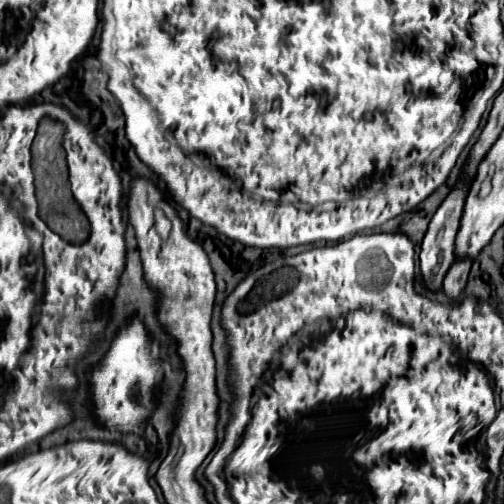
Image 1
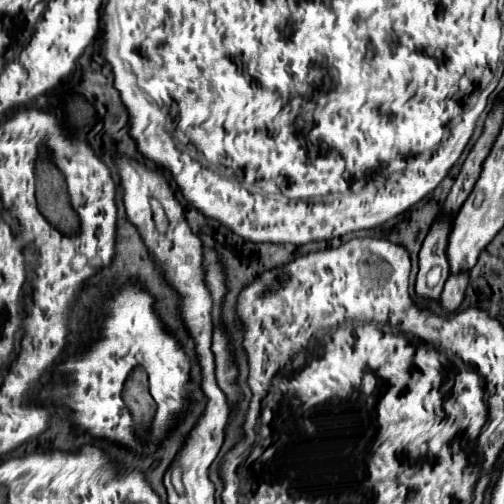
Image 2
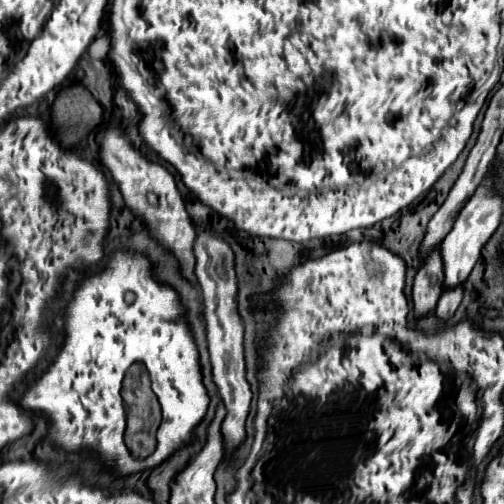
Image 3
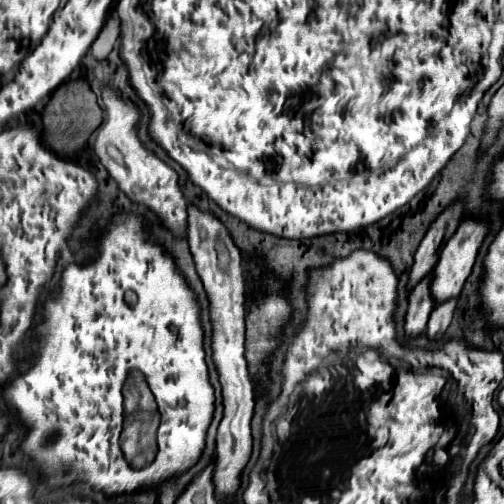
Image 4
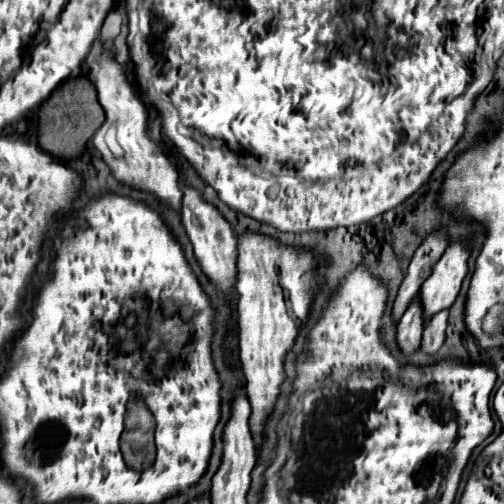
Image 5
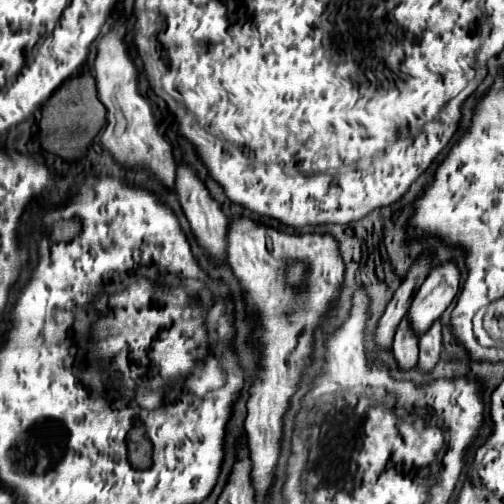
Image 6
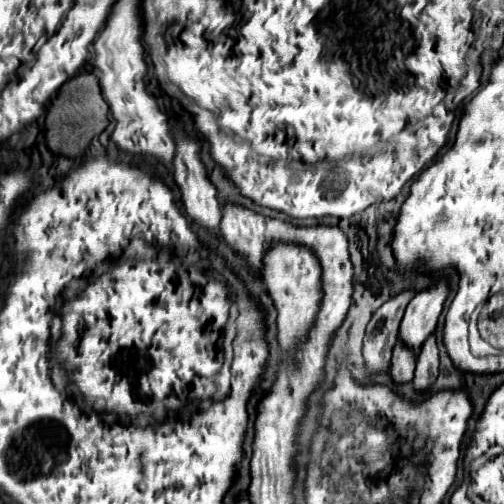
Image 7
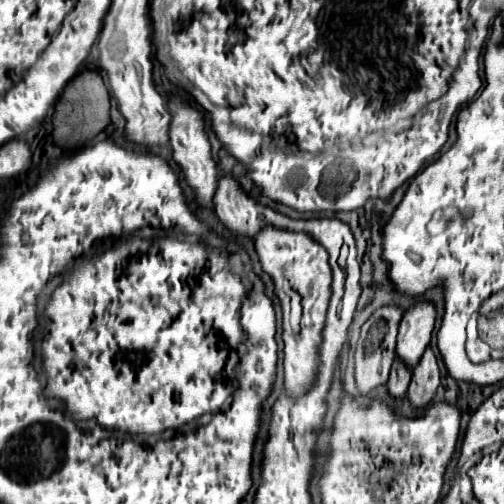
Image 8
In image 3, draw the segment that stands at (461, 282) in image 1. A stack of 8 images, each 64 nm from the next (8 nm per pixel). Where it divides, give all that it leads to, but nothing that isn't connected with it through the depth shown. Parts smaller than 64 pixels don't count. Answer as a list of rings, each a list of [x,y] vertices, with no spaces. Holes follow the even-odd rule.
[[[462,286],[454,288],[454,290],[448,290],[448,292],[442,292],[442,296],[438,300],[438,306],[434,310],[436,318],[440,322],[452,318],[454,312],[456,312],[456,308],[458,308],[458,304],[460,304],[460,300],[462,300]]]

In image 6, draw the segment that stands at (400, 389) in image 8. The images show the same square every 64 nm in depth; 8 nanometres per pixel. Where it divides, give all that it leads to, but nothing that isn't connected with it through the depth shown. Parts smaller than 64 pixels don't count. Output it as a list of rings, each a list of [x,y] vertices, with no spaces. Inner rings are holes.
[[[402,320],[400,328],[396,330],[394,344],[392,344],[392,354],[396,358],[398,368],[404,370],[404,372],[412,370],[418,362],[418,338],[412,334],[406,320]]]

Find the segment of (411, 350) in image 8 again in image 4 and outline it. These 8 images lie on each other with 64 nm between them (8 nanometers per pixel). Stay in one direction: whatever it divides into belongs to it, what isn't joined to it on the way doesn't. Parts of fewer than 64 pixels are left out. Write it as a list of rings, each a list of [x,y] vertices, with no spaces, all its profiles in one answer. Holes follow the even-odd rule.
[[[464,220],[464,222],[458,226],[456,234],[448,240],[448,244],[444,244],[444,248],[442,248],[442,252],[440,252],[440,258],[438,258],[438,264],[434,266],[434,272],[432,272],[434,276],[432,276],[432,280],[430,280],[430,294],[432,294],[434,306],[444,304],[444,302],[448,302],[448,300],[452,300],[452,298],[458,298],[458,294],[460,294],[460,290],[462,290],[466,278],[468,278],[470,272],[472,272],[472,264],[474,264],[474,260],[476,260],[478,248],[480,248],[480,244],[482,244],[486,232],[488,232],[486,224],[474,222],[474,220]]]

